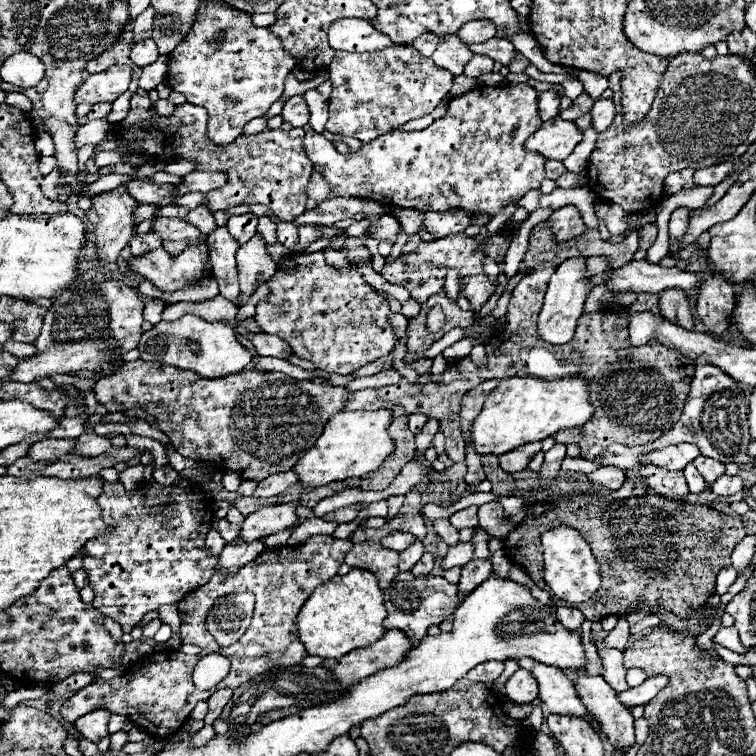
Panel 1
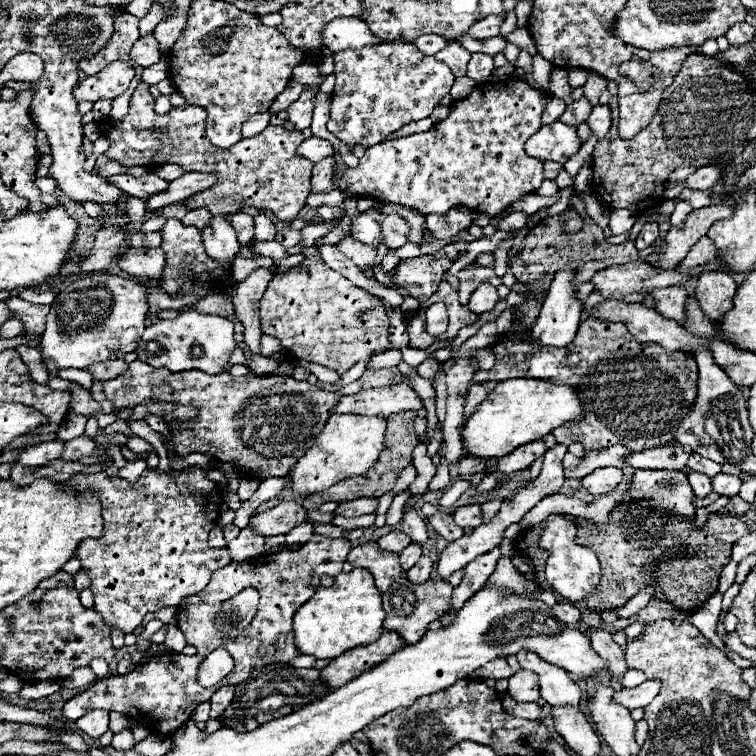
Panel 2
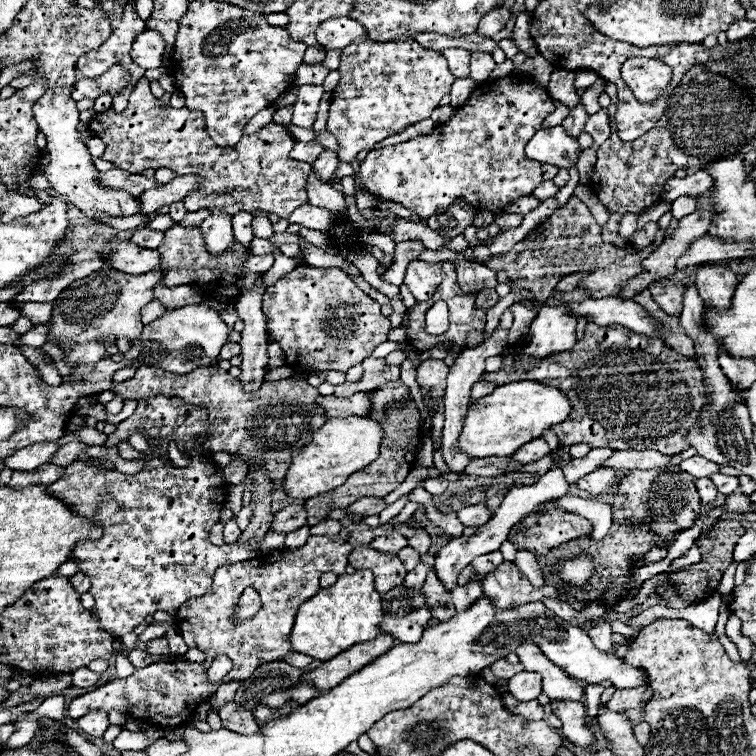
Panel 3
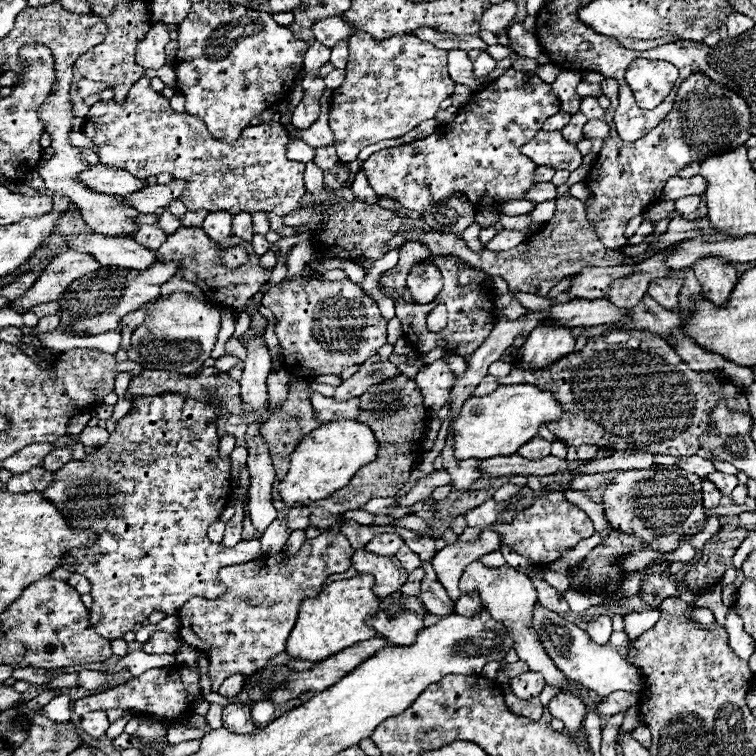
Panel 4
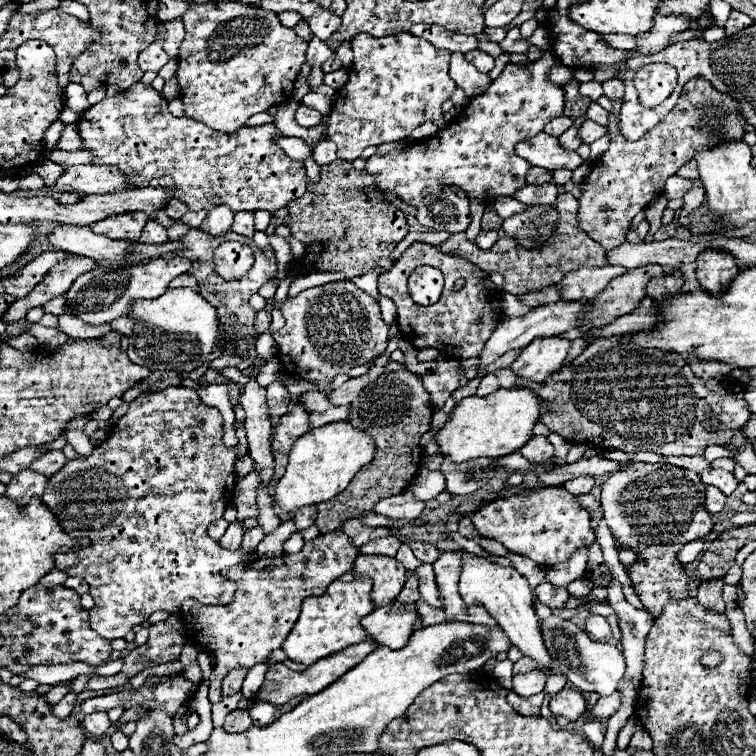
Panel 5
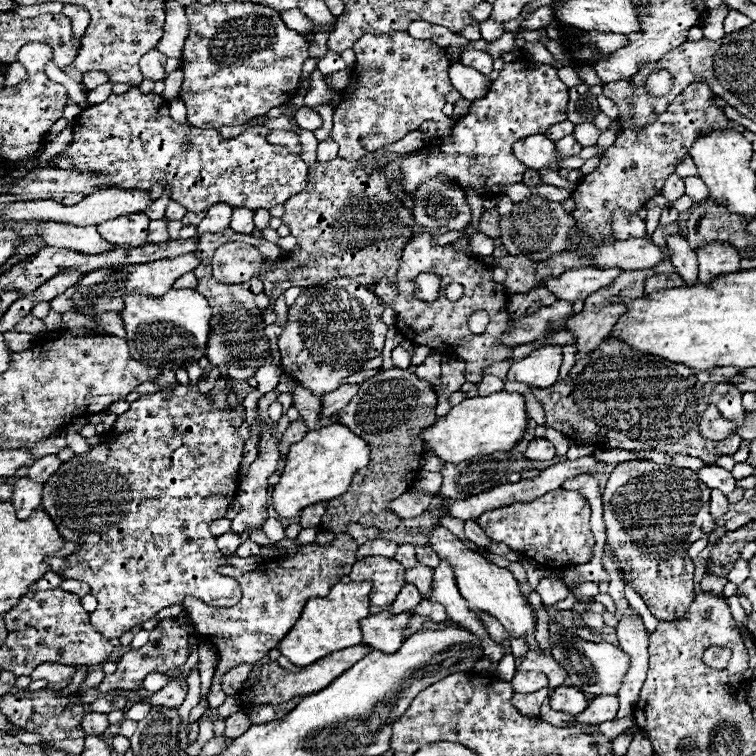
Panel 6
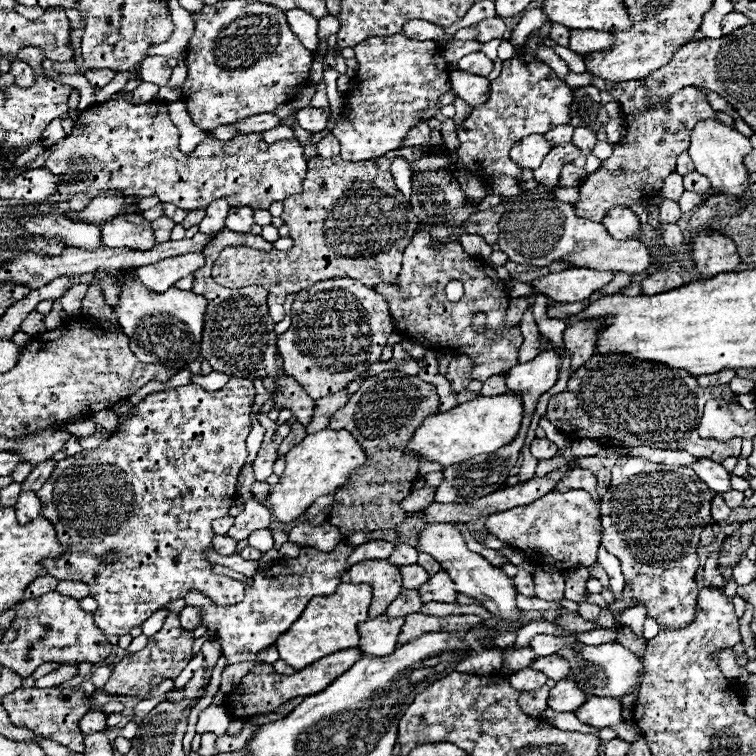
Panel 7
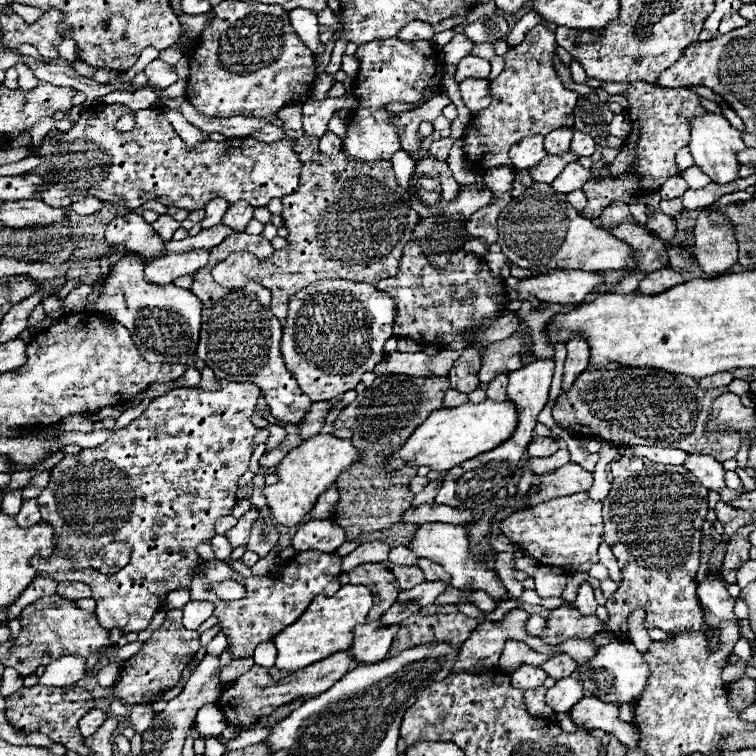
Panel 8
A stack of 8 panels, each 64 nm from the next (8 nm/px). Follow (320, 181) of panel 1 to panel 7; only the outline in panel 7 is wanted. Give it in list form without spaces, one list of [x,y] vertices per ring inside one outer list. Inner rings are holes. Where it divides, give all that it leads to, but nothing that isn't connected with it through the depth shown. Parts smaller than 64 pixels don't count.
[[[332,134],[324,136],[324,138],[320,140],[320,144],[318,144],[318,154],[320,154],[322,158],[338,156],[338,154],[340,154],[340,142],[338,142]]]

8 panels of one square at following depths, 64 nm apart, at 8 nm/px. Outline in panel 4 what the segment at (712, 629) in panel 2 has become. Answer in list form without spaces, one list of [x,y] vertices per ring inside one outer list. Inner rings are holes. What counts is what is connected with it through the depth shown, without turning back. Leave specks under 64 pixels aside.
[[[694,608],[694,620],[696,620],[700,626],[710,626],[710,624],[716,622],[716,620],[714,620],[714,614],[712,614],[710,610],[706,610],[706,608]],[[624,610],[624,632],[628,634],[628,654],[626,660],[632,662],[634,658],[634,642],[638,640],[638,636],[642,636],[646,630],[650,630],[660,618],[660,610]]]

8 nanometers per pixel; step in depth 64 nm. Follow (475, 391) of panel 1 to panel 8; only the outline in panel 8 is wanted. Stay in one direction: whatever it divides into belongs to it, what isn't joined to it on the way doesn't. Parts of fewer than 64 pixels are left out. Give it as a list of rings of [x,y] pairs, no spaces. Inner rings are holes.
[[[502,374],[500,378],[492,380],[488,384],[488,390],[486,390],[486,396],[490,400],[496,400],[496,402],[504,402],[506,400],[506,386],[508,386],[508,376]]]

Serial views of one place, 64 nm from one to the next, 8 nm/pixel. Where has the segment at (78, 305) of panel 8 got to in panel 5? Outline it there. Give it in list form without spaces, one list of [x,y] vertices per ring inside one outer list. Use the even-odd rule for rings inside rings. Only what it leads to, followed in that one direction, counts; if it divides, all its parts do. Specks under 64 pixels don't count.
[[[58,296],[58,298],[54,298],[52,302],[46,302],[46,304],[44,304],[44,310],[46,310],[48,314],[56,314],[56,316],[64,314],[64,310],[66,310],[66,298],[64,298],[64,296]]]

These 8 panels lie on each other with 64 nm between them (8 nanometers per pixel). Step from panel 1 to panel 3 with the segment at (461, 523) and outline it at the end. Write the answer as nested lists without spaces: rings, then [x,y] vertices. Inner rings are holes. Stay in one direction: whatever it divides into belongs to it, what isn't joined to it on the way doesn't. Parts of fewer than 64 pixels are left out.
[[[480,502],[480,504],[474,504],[474,506],[468,506],[468,508],[462,508],[458,510],[458,518],[464,526],[484,526],[484,522],[488,522],[492,518],[492,512],[488,510],[486,502]]]

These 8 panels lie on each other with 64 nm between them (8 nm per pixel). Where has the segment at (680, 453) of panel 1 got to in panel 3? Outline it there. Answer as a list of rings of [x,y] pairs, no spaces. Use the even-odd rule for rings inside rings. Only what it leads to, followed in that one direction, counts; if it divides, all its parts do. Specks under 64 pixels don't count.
[[[616,450],[606,462],[602,462],[602,468],[650,470],[650,468],[660,468],[666,464],[668,464],[668,456],[656,450]]]

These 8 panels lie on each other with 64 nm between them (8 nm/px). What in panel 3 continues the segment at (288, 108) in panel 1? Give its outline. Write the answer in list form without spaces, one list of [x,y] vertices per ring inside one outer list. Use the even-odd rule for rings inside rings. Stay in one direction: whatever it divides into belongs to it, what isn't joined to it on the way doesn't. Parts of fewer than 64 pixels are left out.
[[[302,84],[298,88],[298,100],[294,104],[294,114],[292,114],[292,124],[300,128],[312,128],[316,114],[318,114],[318,104],[324,94],[322,84]]]

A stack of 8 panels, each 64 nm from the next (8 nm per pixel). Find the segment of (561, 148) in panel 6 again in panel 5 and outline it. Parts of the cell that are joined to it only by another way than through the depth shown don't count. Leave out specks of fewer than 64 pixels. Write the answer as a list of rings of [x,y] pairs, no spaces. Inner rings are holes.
[[[584,118],[574,120],[572,128],[570,128],[570,130],[566,130],[566,132],[558,138],[558,140],[560,140],[560,146],[562,146],[564,150],[578,150],[578,146],[582,144],[582,142],[580,142],[580,138],[578,138],[578,126],[580,126],[580,122],[584,122]]]

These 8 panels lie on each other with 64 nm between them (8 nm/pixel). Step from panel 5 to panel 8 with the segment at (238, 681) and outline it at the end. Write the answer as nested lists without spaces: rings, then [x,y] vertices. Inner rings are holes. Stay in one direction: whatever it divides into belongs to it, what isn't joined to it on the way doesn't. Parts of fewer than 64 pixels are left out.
[[[240,658],[240,660],[232,660],[230,664],[226,664],[226,666],[222,668],[222,674],[220,674],[222,684],[236,680],[240,674],[248,672],[252,666],[254,666],[254,660],[252,660],[252,658]]]

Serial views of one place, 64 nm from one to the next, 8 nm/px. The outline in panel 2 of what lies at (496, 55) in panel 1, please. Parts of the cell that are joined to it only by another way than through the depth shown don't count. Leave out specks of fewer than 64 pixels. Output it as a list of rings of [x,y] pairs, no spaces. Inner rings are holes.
[[[462,36],[462,38],[456,38],[456,42],[460,46],[464,46],[466,50],[470,50],[471,53],[484,53],[494,56],[498,52],[504,52],[504,46],[506,46],[506,40],[496,36],[496,38],[488,38],[488,40],[478,40],[478,38],[470,38],[470,36]]]

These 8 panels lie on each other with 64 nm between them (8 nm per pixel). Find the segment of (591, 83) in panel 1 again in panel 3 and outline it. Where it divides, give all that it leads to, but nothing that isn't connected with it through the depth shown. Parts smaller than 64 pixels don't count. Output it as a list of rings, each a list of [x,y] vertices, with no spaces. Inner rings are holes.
[[[598,78],[584,94],[582,94],[582,106],[586,108],[586,112],[592,116],[596,112],[600,112],[600,104],[598,104],[598,96],[604,92],[604,80]]]

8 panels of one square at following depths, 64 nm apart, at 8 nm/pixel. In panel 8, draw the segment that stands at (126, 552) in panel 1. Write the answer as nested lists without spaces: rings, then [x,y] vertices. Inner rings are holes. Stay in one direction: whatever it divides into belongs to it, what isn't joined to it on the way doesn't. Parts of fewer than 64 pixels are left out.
[[[230,382],[218,392],[198,388],[170,390],[166,396],[154,398],[142,416],[116,430],[104,444],[86,448],[74,456],[66,454],[54,464],[50,484],[38,498],[44,522],[50,522],[54,528],[56,550],[50,558],[34,558],[30,562],[36,574],[42,578],[50,576],[56,582],[84,582],[92,586],[92,598],[98,602],[96,616],[104,628],[120,628],[124,634],[146,630],[154,614],[160,612],[166,594],[188,588],[198,576],[202,560],[196,554],[196,546],[214,538],[214,522],[220,516],[232,514],[236,506],[238,480],[248,470],[256,448],[254,436],[258,428],[252,424],[252,414],[258,396],[260,390],[252,382]],[[120,540],[132,544],[132,560],[126,566],[126,576],[102,576],[92,570],[92,554]],[[228,580],[228,582],[222,582],[222,584],[214,586],[214,592],[224,600],[240,600],[244,596],[244,586]]]

